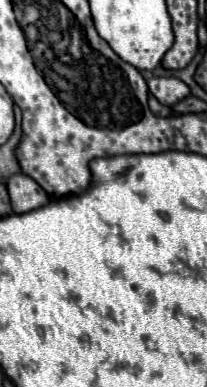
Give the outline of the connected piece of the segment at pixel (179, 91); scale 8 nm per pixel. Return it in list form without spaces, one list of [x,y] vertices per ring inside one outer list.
[[[176,76],[150,78],[148,88],[158,98],[158,102],[166,104],[166,106],[174,106],[176,102],[180,102],[180,100],[190,96],[190,88]]]

